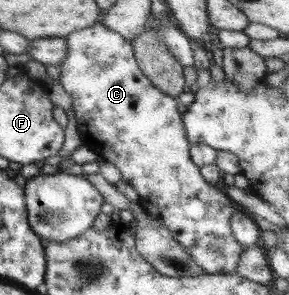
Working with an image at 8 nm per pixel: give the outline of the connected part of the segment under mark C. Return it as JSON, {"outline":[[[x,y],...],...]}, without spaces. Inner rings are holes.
{"outline":[[[96,22],[88,28],[81,28],[71,32],[68,37],[64,38],[64,40],[66,40],[67,53],[66,58],[57,67],[60,73],[59,83],[70,95],[72,111],[77,124],[77,131],[81,136],[82,144],[89,146],[89,148],[92,149],[92,152],[95,152],[98,157],[110,162],[110,164],[114,164],[121,174],[121,180],[125,180],[130,184],[133,190],[138,194],[139,199],[137,202],[144,211],[146,211],[146,214],[151,219],[162,223],[163,227],[171,230],[171,235],[175,242],[186,249],[187,255],[191,256],[195,265],[202,268],[203,272],[208,274],[233,274],[237,267],[239,256],[244,249],[236,242],[236,240],[234,240],[231,233],[229,218],[236,210],[234,210],[232,205],[230,205],[231,199],[228,199],[228,197],[217,190],[214,185],[205,182],[203,176],[199,173],[199,168],[191,161],[189,155],[189,144],[187,143],[184,127],[182,126],[181,114],[178,113],[178,110],[176,109],[176,101],[174,101],[172,96],[166,96],[165,93],[154,88],[153,83],[143,75],[136,60],[134,60],[134,52],[132,52],[130,41],[122,39],[122,36],[117,32],[106,28],[100,22]]]}

